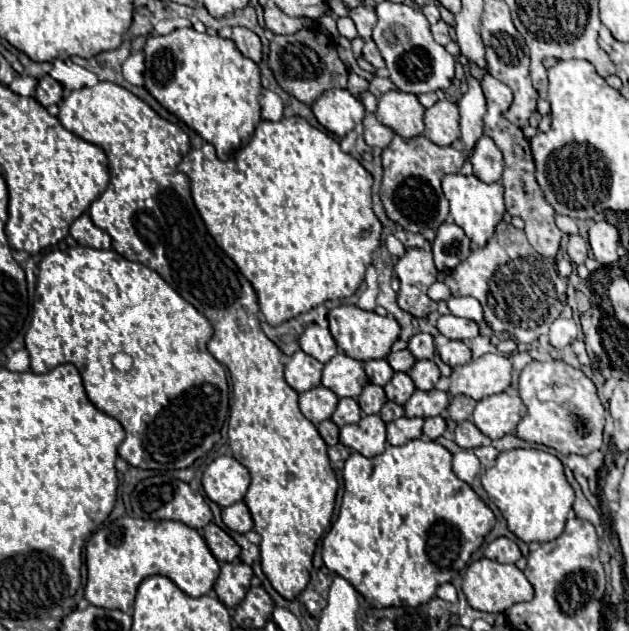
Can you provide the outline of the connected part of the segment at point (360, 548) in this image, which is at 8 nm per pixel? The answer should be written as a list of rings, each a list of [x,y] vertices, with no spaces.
[[[409,440],[403,446],[387,446],[387,450],[379,456],[373,458],[365,458],[359,452],[353,452],[347,460],[345,460],[345,468],[343,468],[343,482],[345,482],[345,492],[343,492],[343,504],[339,510],[339,516],[335,520],[335,524],[331,526],[331,530],[327,532],[327,536],[323,538],[323,562],[329,570],[333,570],[335,574],[343,576],[345,580],[351,580],[351,584],[355,584],[355,590],[363,594],[363,598],[375,606],[375,608],[387,608],[387,606],[419,606],[425,604],[427,600],[431,600],[437,592],[437,588],[445,582],[451,582],[453,578],[461,576],[471,560],[471,554],[483,544],[483,538],[487,536],[487,532],[495,526],[495,514],[491,512],[491,508],[473,492],[473,488],[459,480],[455,476],[455,472],[451,470],[451,458],[453,454],[443,448],[441,444],[433,442],[433,440]]]

